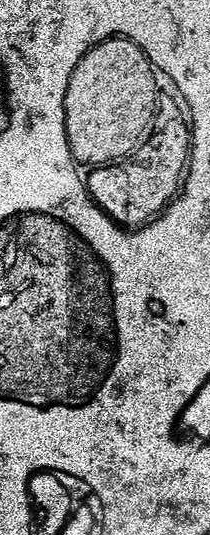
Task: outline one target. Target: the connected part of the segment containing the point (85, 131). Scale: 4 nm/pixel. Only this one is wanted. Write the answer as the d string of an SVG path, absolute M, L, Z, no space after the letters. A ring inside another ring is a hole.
M129 43L92 48L76 66L65 98L65 124L73 159L80 166L94 167L108 166L119 155L129 155L129 149L139 141L149 123L151 109L153 79L139 51ZM109 75L115 78L111 80Z

